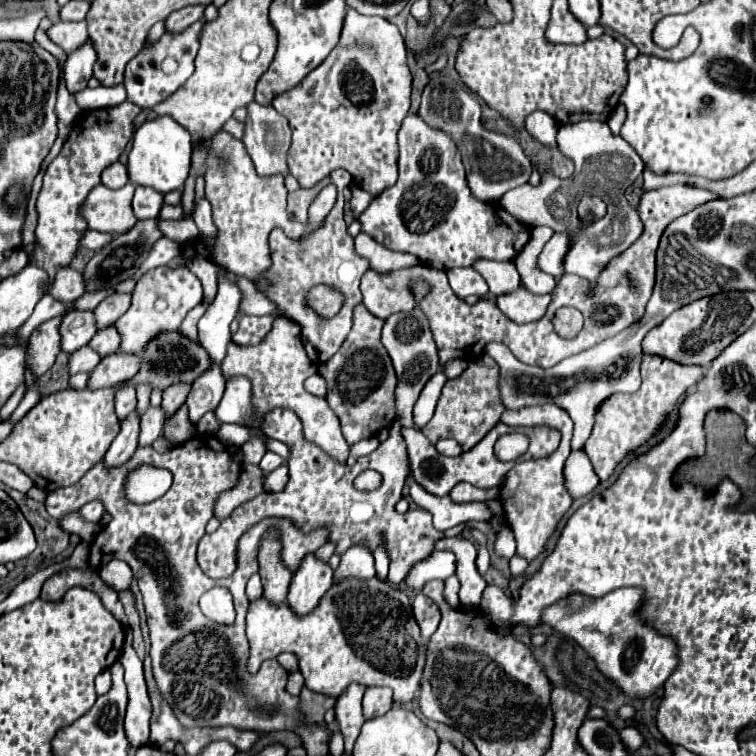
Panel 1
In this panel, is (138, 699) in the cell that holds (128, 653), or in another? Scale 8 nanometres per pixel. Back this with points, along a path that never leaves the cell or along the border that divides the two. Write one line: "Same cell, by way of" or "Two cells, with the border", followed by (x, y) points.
Same cell, by way of (137, 676)

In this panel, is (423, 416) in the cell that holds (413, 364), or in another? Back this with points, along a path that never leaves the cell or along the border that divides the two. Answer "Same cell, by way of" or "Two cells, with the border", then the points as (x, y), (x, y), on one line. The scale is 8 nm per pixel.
Two cells, with the border (415, 428), (415, 403), (427, 381), (441, 369)

